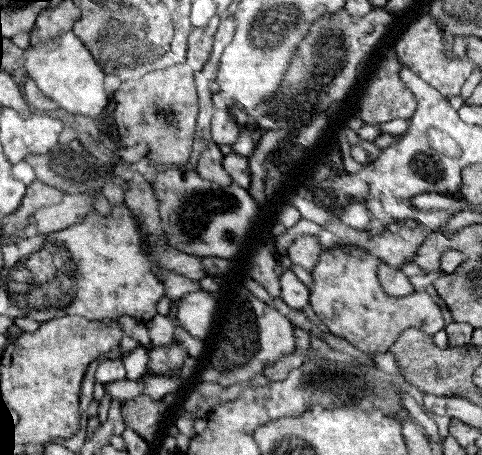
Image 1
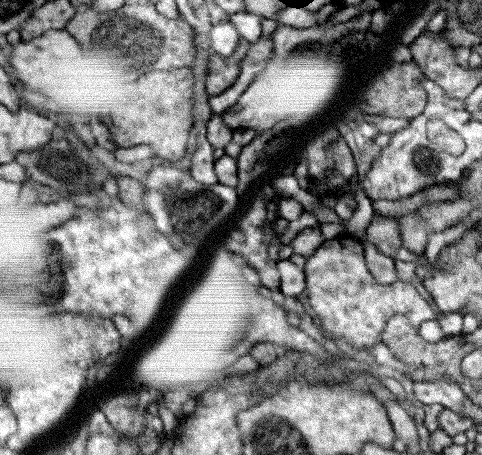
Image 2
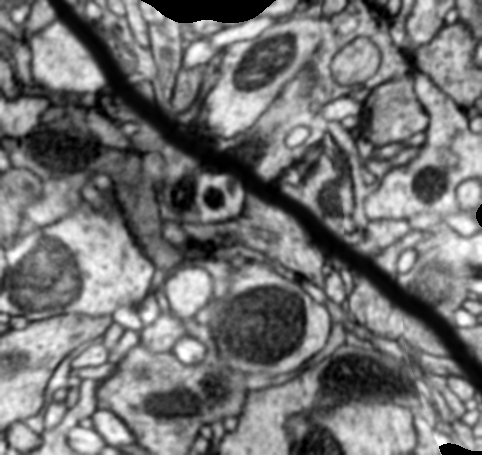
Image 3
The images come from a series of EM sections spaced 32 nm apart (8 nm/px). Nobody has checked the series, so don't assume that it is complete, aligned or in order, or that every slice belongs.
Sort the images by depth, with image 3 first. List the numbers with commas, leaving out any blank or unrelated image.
3, 1, 2

